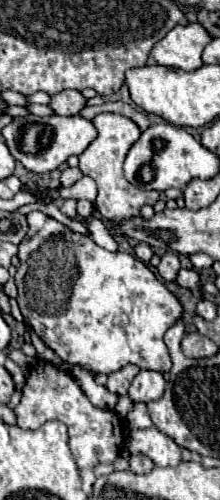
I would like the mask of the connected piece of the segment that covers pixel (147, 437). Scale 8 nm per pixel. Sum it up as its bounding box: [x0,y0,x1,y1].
[126,425,182,467]

